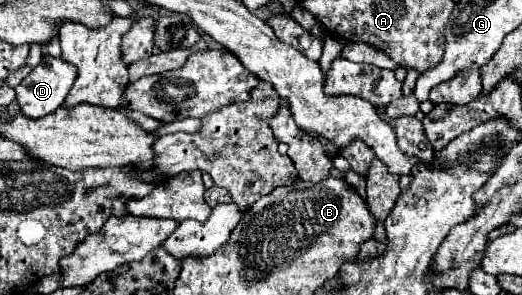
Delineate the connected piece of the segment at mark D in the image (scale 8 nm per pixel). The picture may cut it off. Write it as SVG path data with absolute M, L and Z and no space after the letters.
M46 56L18 86L16 96L22 102L22 114L42 118L58 110L74 84L74 66L66 66L62 58Z

